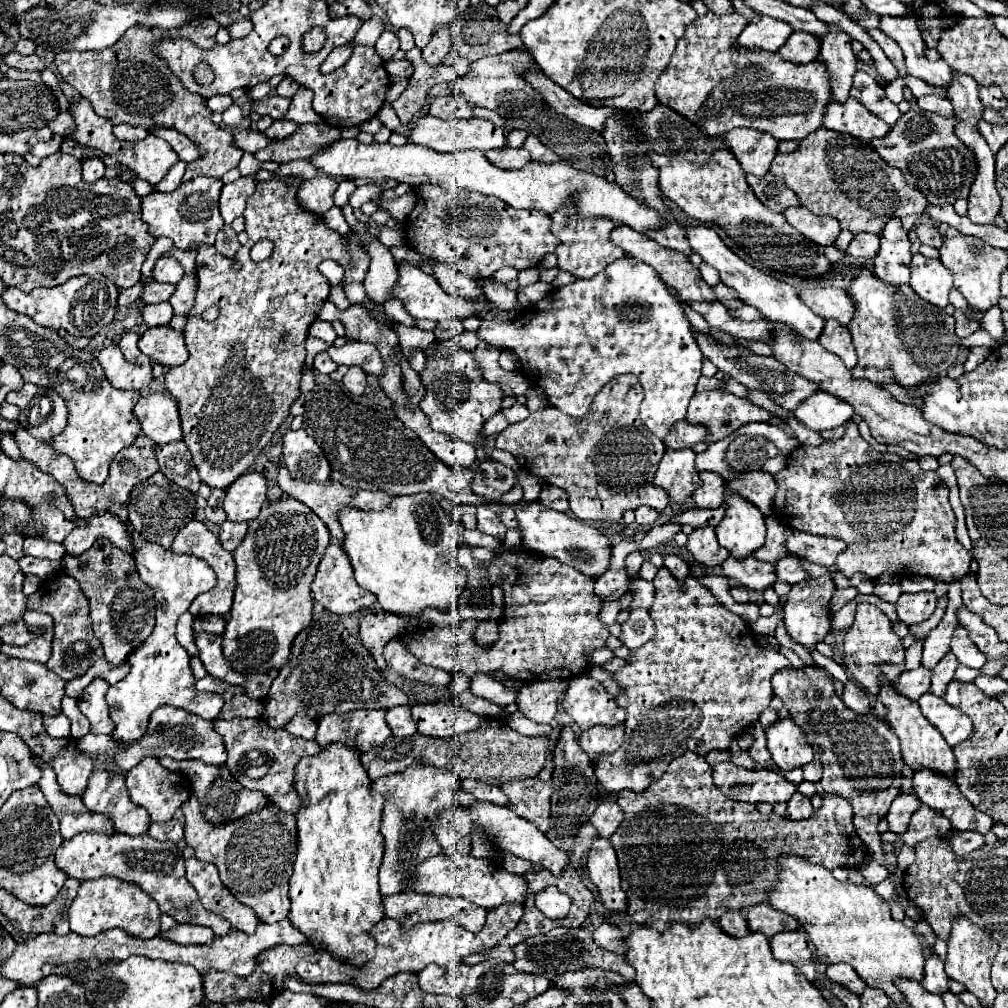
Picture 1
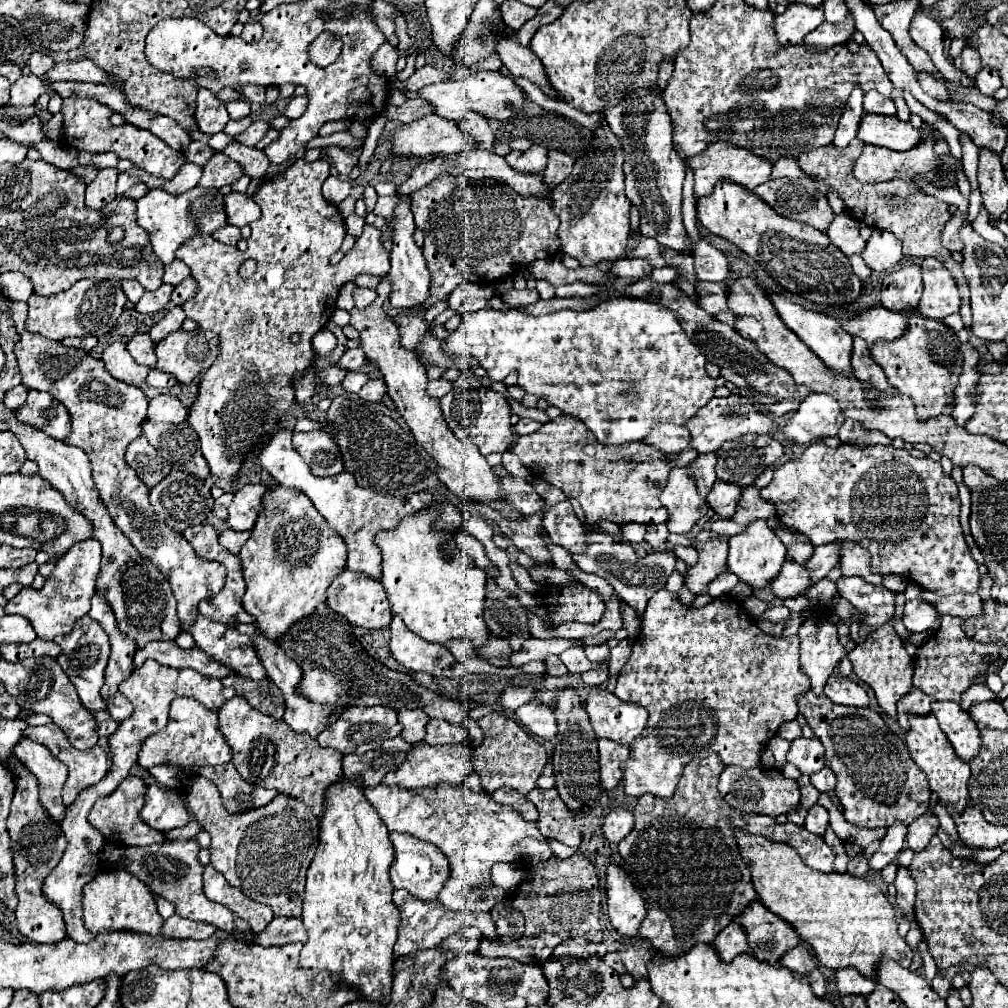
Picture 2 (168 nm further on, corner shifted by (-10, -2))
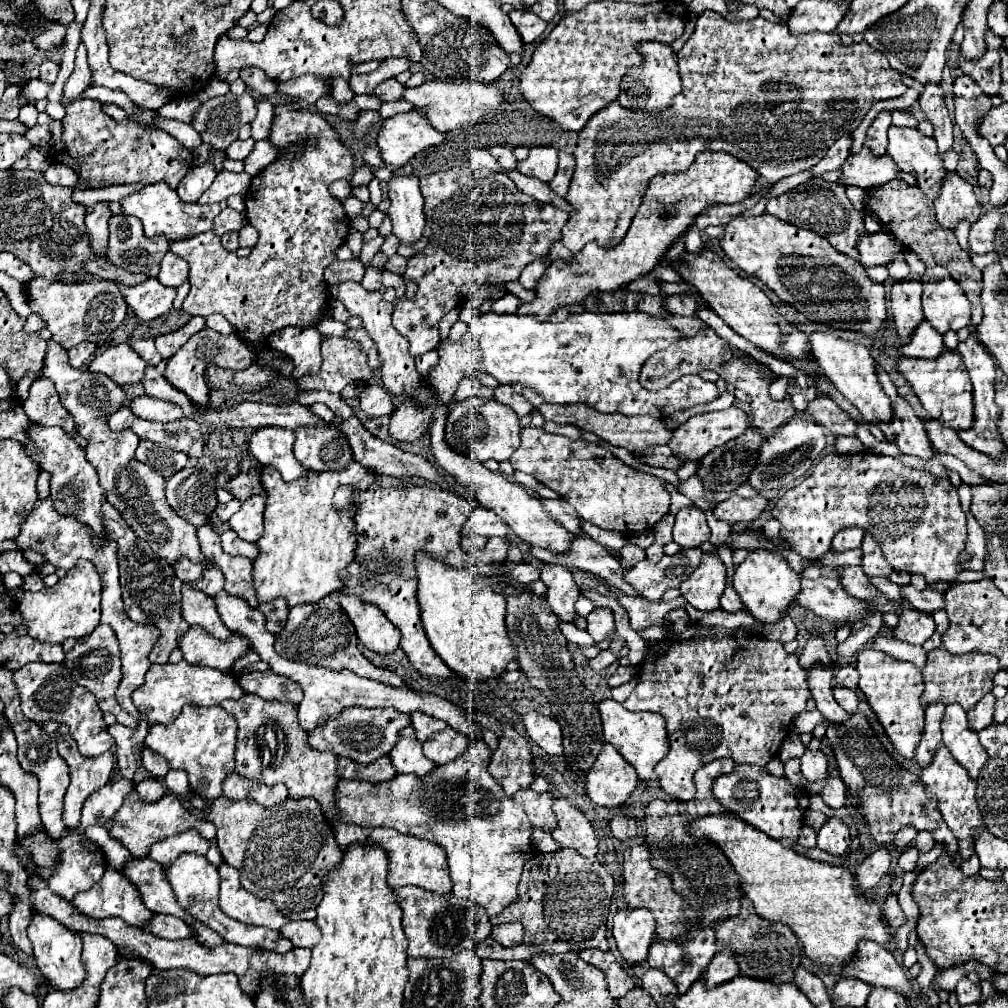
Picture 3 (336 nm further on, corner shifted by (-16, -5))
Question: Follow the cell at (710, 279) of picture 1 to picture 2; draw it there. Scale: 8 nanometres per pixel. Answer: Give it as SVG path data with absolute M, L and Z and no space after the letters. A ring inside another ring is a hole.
M696 240L692 244L694 254L694 270L700 280L708 282L724 282L728 276L728 260L726 256L710 246L706 240Z

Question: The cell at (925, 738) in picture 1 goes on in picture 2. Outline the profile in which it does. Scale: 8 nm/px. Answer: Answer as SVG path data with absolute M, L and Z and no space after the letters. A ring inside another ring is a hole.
M928 714L928 716L910 716L910 732L906 732L906 746L908 752L918 764L918 768L928 776L932 792L938 796L938 802L942 806L952 806L956 812L964 812L964 808L970 802L968 796L968 778L970 778L970 768L966 762L962 762L950 742L946 740L944 732L938 726L938 720Z

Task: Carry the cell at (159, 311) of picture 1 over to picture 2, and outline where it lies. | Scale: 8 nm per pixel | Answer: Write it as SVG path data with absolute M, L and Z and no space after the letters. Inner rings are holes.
M180 306L170 308L170 310L166 312L166 316L164 316L156 326L152 326L152 330L150 330L150 338L152 338L152 342L158 344L158 342L160 342L162 338L166 338L170 332L180 330L184 320L186 320L186 314L184 314L184 310L182 310Z

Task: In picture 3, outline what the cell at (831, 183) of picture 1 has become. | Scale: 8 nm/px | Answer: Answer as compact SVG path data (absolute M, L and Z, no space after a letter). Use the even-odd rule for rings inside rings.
M892 181L892 183L886 183L884 187L868 189L868 209L876 213L882 227L886 231L892 231L892 235L904 245L904 249L916 253L926 263L926 267L944 265L950 271L950 275L962 285L968 301L972 303L972 317L976 317L976 325L978 325L982 319L982 307L980 307L982 273L970 263L970 257L958 245L954 231L936 223L936 217L932 211L932 199L928 199L918 187L912 187L906 181Z

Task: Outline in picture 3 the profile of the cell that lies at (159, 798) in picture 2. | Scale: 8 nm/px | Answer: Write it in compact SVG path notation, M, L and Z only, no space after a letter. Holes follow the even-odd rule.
M133 789L124 800L122 807L114 815L116 823L110 831L110 835L114 839L118 839L136 859L142 859L146 857L148 853L148 847L160 839L166 839L170 835L176 835L176 833L182 833L182 831L188 831L188 829L198 829L200 835L204 835L206 839L214 839L216 835L216 827L212 827L212 823L208 821L202 821L198 815L194 815L176 795L172 793L166 793L160 801L152 803L152 805L146 805L142 799L137 795L135 789Z

